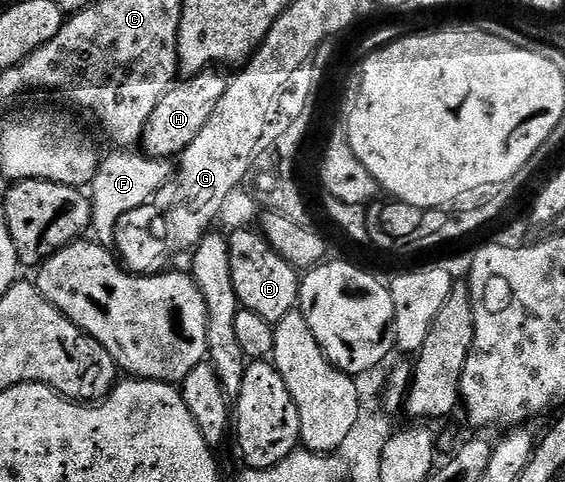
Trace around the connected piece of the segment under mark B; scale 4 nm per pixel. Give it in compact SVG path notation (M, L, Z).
M253 230L234 231L228 236L231 281L238 304L244 310L258 314L269 324L275 325L298 306L301 293L299 271L283 257L279 257L279 253L275 253L260 230Z

